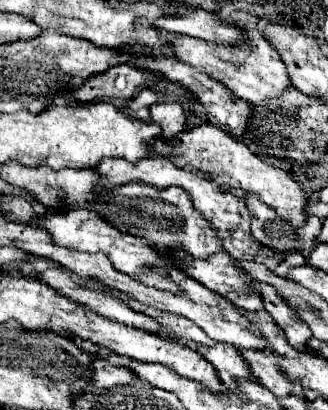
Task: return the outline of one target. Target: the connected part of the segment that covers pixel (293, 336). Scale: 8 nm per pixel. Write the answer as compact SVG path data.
M252 284L252 288L256 288L262 294L266 312L284 330L288 342L294 348L308 352L308 338L312 338L308 324L304 324L304 320L300 320L300 316L296 316L296 312L292 312L292 308L288 308L288 304L284 304L284 300L280 300L280 296L276 296L276 290L272 286Z

